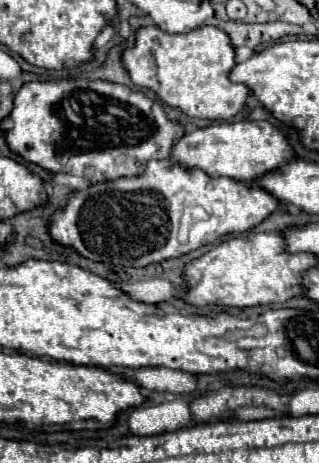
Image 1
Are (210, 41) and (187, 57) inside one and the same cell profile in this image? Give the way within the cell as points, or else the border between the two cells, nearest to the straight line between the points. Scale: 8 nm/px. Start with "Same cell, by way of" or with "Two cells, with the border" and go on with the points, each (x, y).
Same cell, by way of (196, 49)

